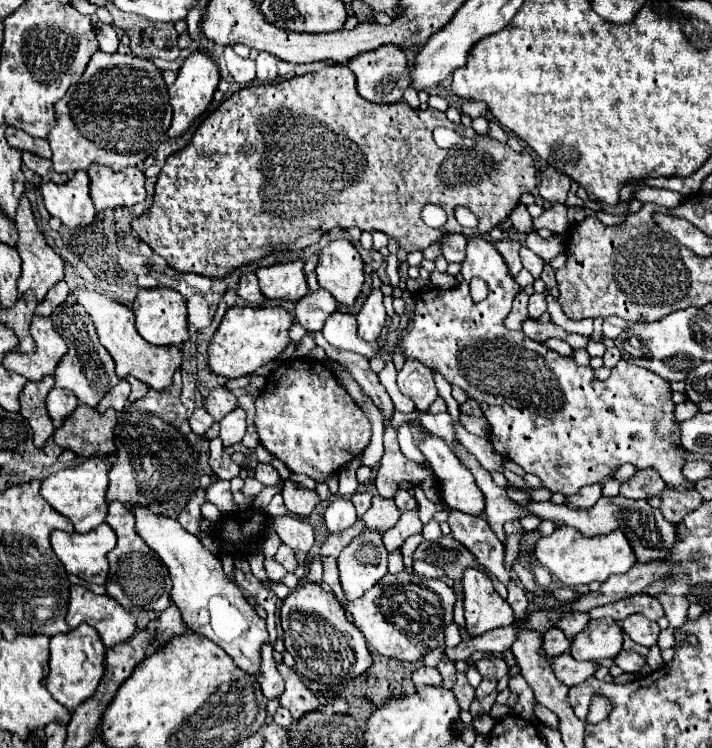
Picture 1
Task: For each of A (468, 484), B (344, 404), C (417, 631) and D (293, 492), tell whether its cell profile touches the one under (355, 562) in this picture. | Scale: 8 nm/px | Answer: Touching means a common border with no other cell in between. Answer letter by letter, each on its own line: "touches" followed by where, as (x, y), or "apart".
A: apart
B: apart
C: touches (369, 588)
D: apart

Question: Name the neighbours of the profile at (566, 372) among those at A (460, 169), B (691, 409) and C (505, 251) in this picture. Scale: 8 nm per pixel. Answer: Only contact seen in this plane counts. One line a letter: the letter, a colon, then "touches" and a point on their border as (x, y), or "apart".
A: touches (474, 236)
B: touches (674, 415)
C: touches (503, 260)

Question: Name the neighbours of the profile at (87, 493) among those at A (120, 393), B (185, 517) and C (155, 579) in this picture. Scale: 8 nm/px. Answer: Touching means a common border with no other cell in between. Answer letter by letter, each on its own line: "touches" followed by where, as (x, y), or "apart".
A: apart
B: apart
C: touches (106, 512)

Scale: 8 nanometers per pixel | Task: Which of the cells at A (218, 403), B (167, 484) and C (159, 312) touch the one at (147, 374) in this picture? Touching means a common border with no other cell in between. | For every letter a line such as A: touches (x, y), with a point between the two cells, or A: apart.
A: apart
B: touches (168, 385)
C: touches (148, 341)

